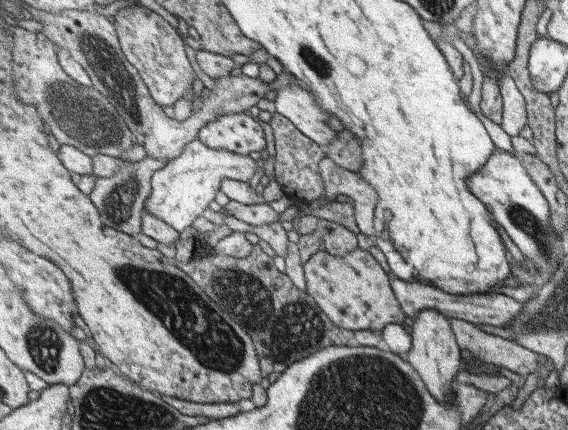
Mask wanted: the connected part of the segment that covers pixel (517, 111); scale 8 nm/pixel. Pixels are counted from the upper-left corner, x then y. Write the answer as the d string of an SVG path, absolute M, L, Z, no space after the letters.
M497 73L501 96L501 129L509 136L518 135L526 124L524 99L515 83L503 73Z

